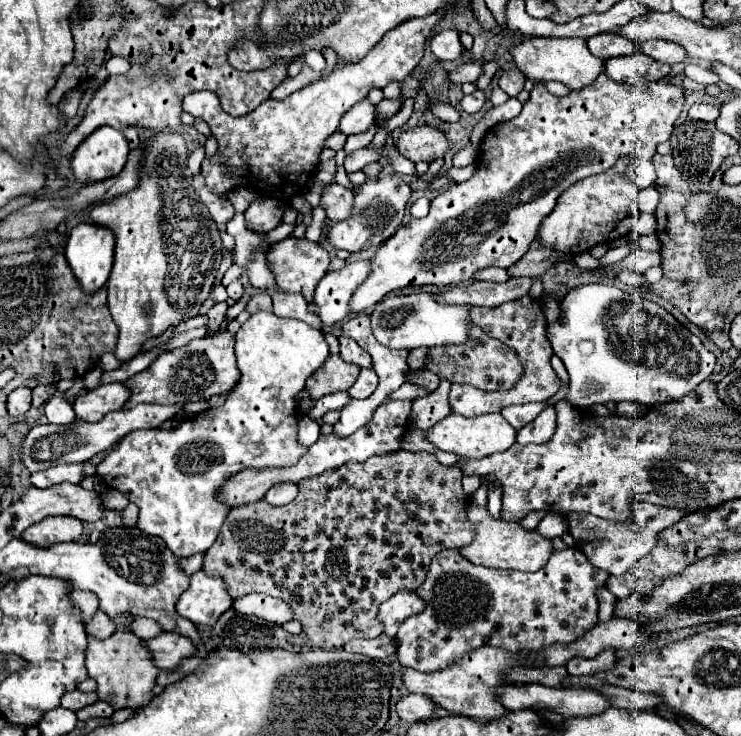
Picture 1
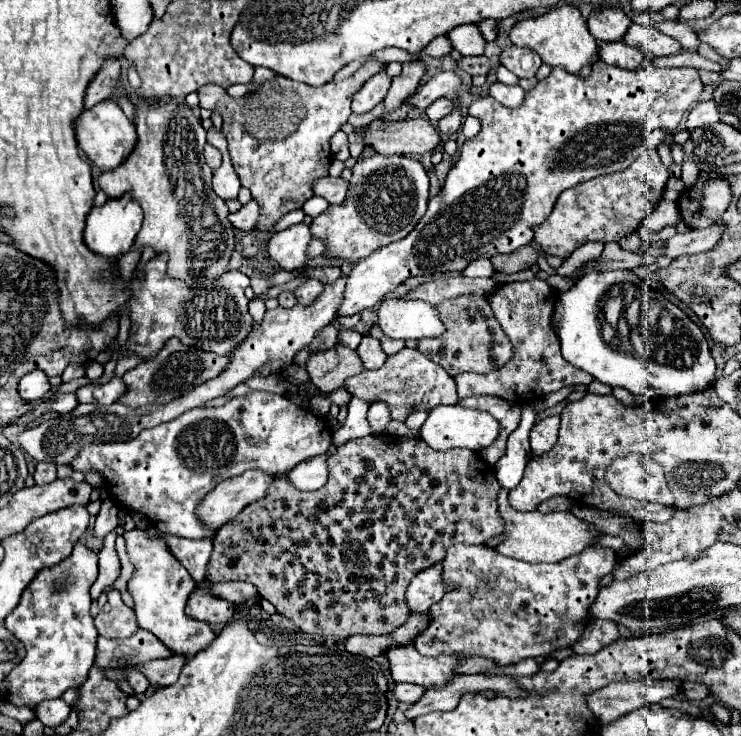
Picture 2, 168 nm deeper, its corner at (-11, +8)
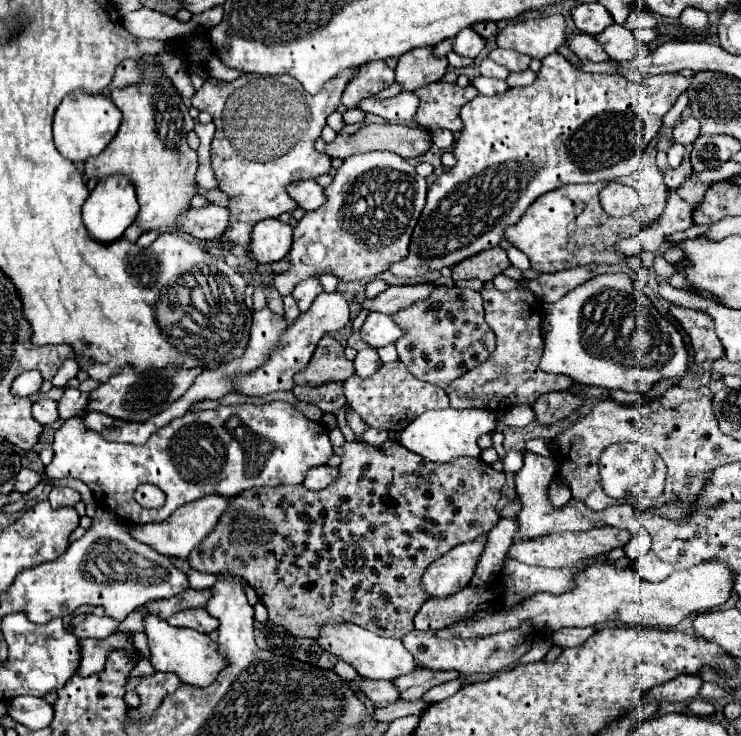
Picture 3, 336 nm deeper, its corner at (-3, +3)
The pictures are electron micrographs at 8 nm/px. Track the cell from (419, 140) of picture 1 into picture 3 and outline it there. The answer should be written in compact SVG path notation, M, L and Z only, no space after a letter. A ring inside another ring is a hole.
M372 123L372 125L364 125L360 127L354 135L338 135L332 143L328 143L326 147L326 155L330 157L340 157L346 159L354 153L368 153L368 151L392 151L404 159L410 157L420 157L424 155L432 145L430 133L420 129L420 127L408 127L408 125L394 125L394 123Z

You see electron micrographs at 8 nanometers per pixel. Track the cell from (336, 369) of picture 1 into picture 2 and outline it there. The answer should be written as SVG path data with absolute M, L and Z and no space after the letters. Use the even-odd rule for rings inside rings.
M336 344L326 352L316 352L306 360L306 370L310 374L312 384L320 392L334 392L336 388L344 386L348 376L354 376L364 370L362 360L358 358L356 350Z

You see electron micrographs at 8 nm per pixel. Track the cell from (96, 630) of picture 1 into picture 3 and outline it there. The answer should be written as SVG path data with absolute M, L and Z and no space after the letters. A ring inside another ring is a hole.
M90 615L86 621L74 625L74 635L78 637L94 637L94 639L102 639L102 637L110 637L112 633L118 631L120 621L116 621L114 617L108 615Z

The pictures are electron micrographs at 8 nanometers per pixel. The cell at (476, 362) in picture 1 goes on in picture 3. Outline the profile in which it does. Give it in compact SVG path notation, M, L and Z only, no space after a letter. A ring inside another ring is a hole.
M438 287L426 301L414 303L408 309L402 309L400 313L392 315L398 325L406 329L406 335L396 341L398 357L402 363L414 373L414 377L428 381L432 385L438 385L446 389L454 379L462 377L464 373L472 371L480 363L484 363L494 353L494 331L484 321L484 309L482 309L482 297L478 291L466 289L466 287Z

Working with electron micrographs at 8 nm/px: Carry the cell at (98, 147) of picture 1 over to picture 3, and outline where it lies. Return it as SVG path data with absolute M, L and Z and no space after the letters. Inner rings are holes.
M80 91L70 93L62 99L54 113L54 143L56 149L72 163L84 163L90 157L100 155L106 145L114 139L122 123L122 113L104 95L86 95Z

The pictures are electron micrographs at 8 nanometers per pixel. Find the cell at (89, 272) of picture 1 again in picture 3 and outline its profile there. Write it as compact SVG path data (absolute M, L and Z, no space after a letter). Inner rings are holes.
M108 177L96 185L96 189L90 193L82 207L82 221L88 229L88 235L98 241L98 243L114 243L118 241L126 227L132 225L138 213L138 201L136 201L136 191L132 189L130 181L124 177Z

